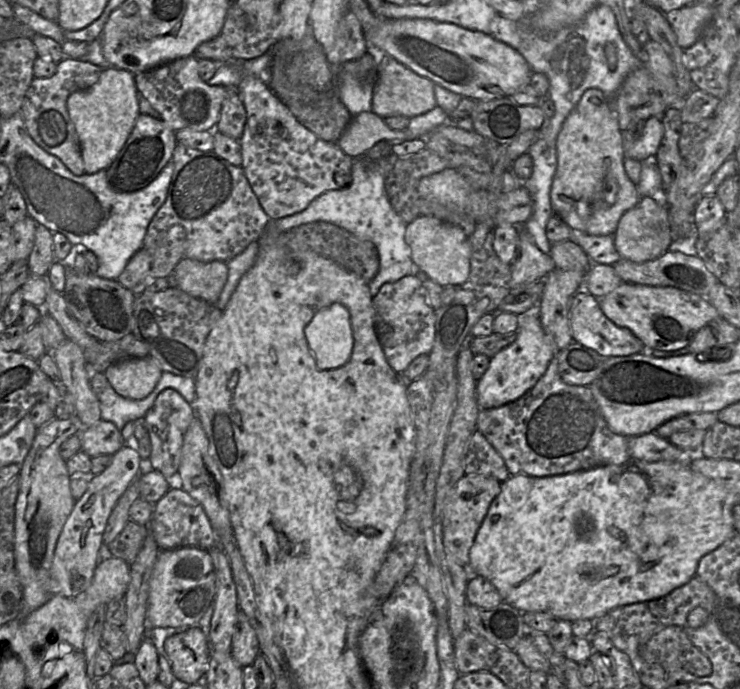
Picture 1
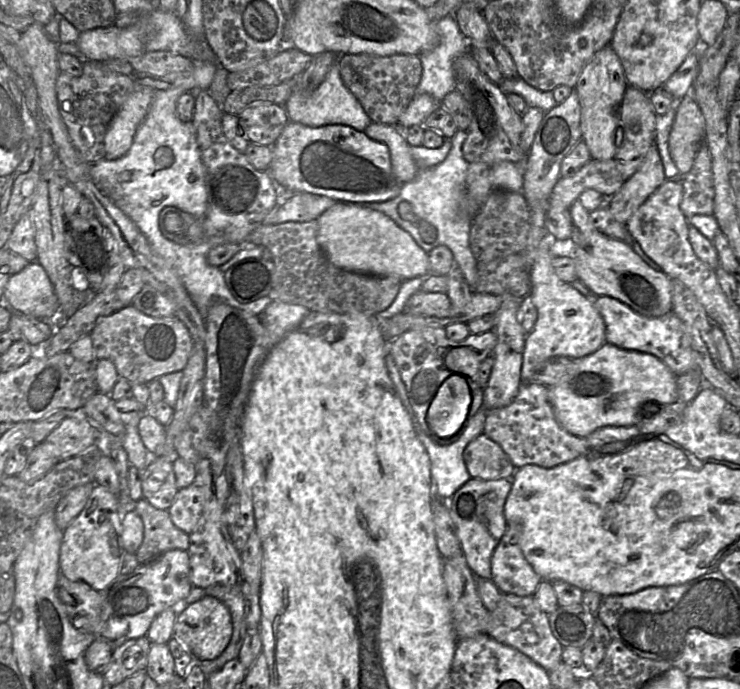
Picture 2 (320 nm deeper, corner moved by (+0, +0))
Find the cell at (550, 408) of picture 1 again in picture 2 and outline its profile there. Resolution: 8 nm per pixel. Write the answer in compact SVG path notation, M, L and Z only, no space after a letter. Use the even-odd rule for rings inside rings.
M522 381L510 404L489 410L483 433L504 450L517 469L527 464L552 468L590 449L585 437L570 434L558 423L549 399L549 387L535 381Z

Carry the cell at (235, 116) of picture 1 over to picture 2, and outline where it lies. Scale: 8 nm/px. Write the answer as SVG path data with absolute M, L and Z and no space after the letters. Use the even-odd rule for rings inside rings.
M256 103L240 114L239 126L250 144L272 146L290 121L285 107L273 103Z

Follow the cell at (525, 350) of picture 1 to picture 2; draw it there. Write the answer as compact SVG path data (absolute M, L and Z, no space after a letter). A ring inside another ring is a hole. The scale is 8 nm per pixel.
M545 231L529 267L530 296L537 309L537 320L525 338L522 381L534 381L537 370L552 358L578 359L593 353L605 342L605 323L593 303L593 297L583 295L571 283L561 280L554 271L552 259L555 241L554 236Z

